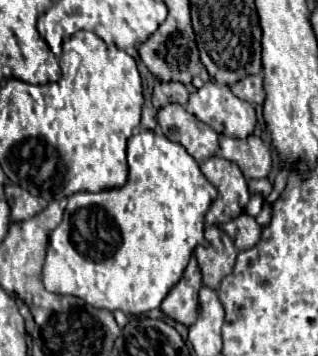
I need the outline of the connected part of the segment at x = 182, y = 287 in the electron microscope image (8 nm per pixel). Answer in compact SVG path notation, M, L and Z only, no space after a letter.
M191 257L181 281L163 299L161 311L167 317L175 319L177 323L189 327L191 323L195 323L195 315L199 311L199 301L197 301L199 289L201 289L201 271L197 259Z

